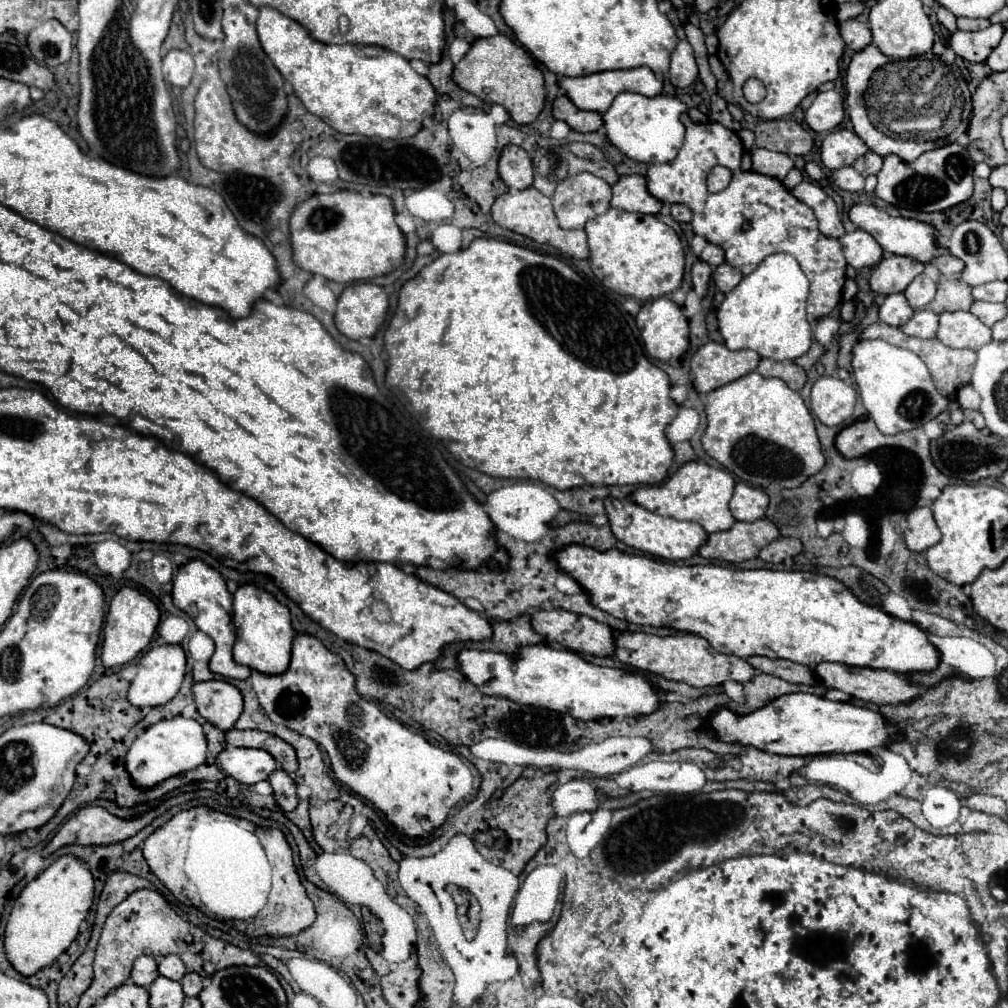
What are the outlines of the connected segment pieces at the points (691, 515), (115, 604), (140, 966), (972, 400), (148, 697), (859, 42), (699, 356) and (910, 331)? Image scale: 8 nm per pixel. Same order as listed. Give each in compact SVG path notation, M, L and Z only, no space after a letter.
M694 460L680 466L672 476L668 476L668 480L656 486L640 486L628 496L628 500L644 506L650 512L660 512L660 516L698 522L706 532L712 534L712 532L728 530L736 522L728 508L732 492L734 492L734 478L726 470Z
M122 588L108 606L108 616L104 624L104 638L102 638L102 648L100 648L100 658L106 668L120 668L126 662L134 660L152 640L154 630L160 622L160 612L156 604L136 588Z
M138 956L134 960L132 972L130 972L130 982L136 986L150 986L158 978L158 964L152 956Z
M968 384L958 392L958 404L962 406L962 410L978 410L980 406L980 396L976 394L976 390Z
M156 646L140 658L136 668L138 672L130 684L128 700L136 708L154 708L170 702L178 694L186 674L186 656L180 646Z
M856 18L846 20L846 22L840 22L838 30L840 30L840 36L844 38L846 46L848 46L850 50L854 50L854 52L866 48L866 46L872 42L872 32L870 32L870 28L868 28L866 24L862 24L860 20L856 20Z
M706 342L692 356L694 388L698 394L708 394L756 370L758 362L760 356L754 350L732 352L724 344Z
M918 310L906 324L900 326L900 330L906 336L918 336L918 338L934 338L936 328L938 328L938 314L930 310Z

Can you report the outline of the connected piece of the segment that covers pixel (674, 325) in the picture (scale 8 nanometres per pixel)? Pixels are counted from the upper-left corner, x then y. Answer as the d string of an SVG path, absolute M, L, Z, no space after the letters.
M654 298L644 302L636 316L636 326L640 328L648 356L654 360L680 358L688 348L688 318L682 314L682 308L668 298Z

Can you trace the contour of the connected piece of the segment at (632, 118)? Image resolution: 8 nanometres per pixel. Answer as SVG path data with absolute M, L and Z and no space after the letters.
M620 92L614 98L612 106L602 114L606 138L622 154L636 162L670 162L684 144L684 124L680 122L680 114L686 110L688 106L684 102L680 102L678 98L670 98L666 94L648 98L636 92Z

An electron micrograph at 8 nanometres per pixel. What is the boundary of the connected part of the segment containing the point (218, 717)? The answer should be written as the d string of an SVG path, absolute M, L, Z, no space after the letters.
M224 680L196 682L192 692L198 714L218 730L228 732L242 714L242 694Z

